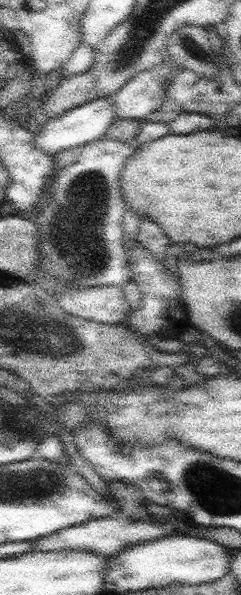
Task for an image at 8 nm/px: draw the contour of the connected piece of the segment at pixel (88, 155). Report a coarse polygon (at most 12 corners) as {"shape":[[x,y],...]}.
{"shape":[[170,133],[101,136],[55,173],[34,217],[50,296],[132,281],[121,170]]}

